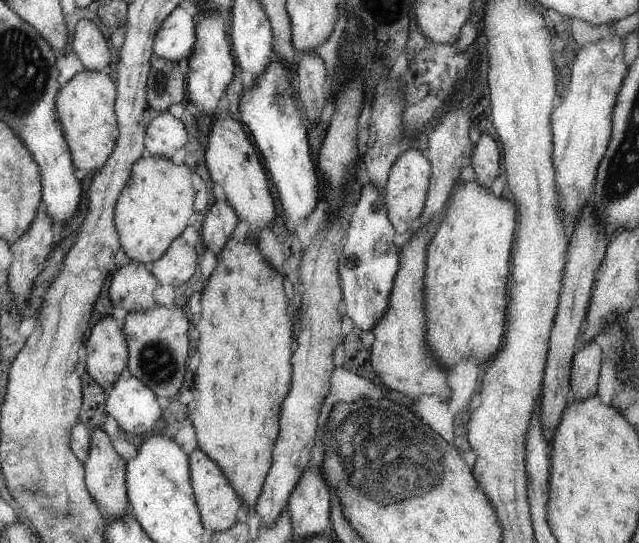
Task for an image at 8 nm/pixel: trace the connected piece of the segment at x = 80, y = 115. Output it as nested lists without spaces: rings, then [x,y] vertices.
[[[97,70],[76,73],[56,96],[56,110],[61,125],[64,125],[65,137],[69,149],[72,149],[73,161],[77,169],[99,171],[112,155],[115,139],[119,139],[119,121],[115,121],[115,85],[113,81]]]

